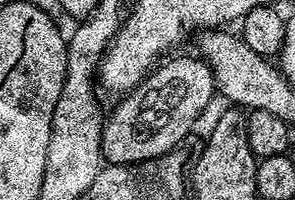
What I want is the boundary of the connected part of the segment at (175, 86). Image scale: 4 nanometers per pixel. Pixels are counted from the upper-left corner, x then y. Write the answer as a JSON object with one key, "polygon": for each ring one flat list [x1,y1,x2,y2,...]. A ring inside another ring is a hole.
{"polygon":[[177,56,174,60,166,59,158,63,153,71,137,85,131,92,124,93,113,113,108,113,101,131,101,154,109,164,142,164,145,160,154,160,177,147,190,135,193,123,205,112,205,107,215,97,215,85,213,82,213,71,209,69,204,60,193,56]]}

